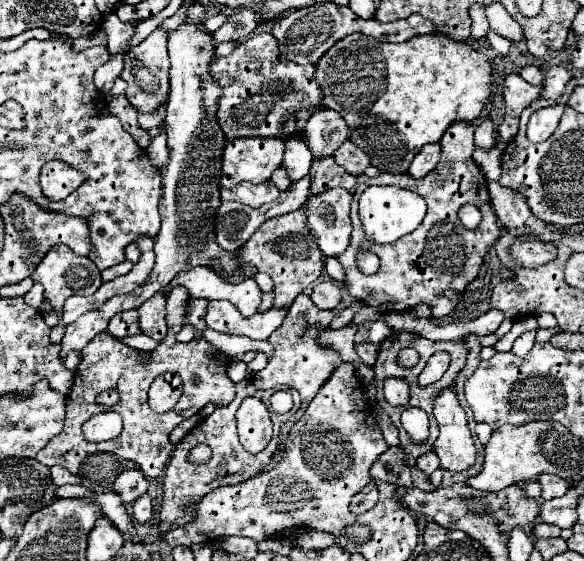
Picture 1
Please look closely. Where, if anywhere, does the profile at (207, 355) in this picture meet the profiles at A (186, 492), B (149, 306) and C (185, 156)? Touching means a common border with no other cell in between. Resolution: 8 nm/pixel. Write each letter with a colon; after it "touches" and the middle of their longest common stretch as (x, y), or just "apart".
A: touches (168, 461)
B: touches (165, 320)
C: touches (93, 338)

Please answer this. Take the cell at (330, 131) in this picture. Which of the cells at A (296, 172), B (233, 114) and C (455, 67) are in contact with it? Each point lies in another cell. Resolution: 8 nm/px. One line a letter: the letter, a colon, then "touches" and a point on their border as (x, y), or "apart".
A: touches (308, 147)
B: touches (307, 120)
C: touches (342, 118)

